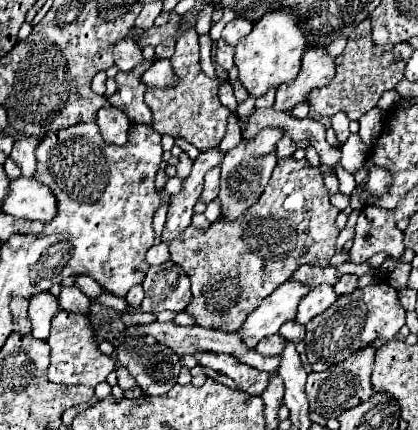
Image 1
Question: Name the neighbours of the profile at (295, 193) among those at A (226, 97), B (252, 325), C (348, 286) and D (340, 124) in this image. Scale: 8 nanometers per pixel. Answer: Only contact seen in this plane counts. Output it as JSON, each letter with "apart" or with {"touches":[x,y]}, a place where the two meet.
{"A":"apart","B":{"touches":[261,302]},"C":"apart","D":"apart"}

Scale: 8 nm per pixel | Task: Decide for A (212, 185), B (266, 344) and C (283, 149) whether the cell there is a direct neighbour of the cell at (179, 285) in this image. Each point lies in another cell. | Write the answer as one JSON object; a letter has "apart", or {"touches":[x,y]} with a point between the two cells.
{"A":"apart","B":"apart","C":"apart"}

